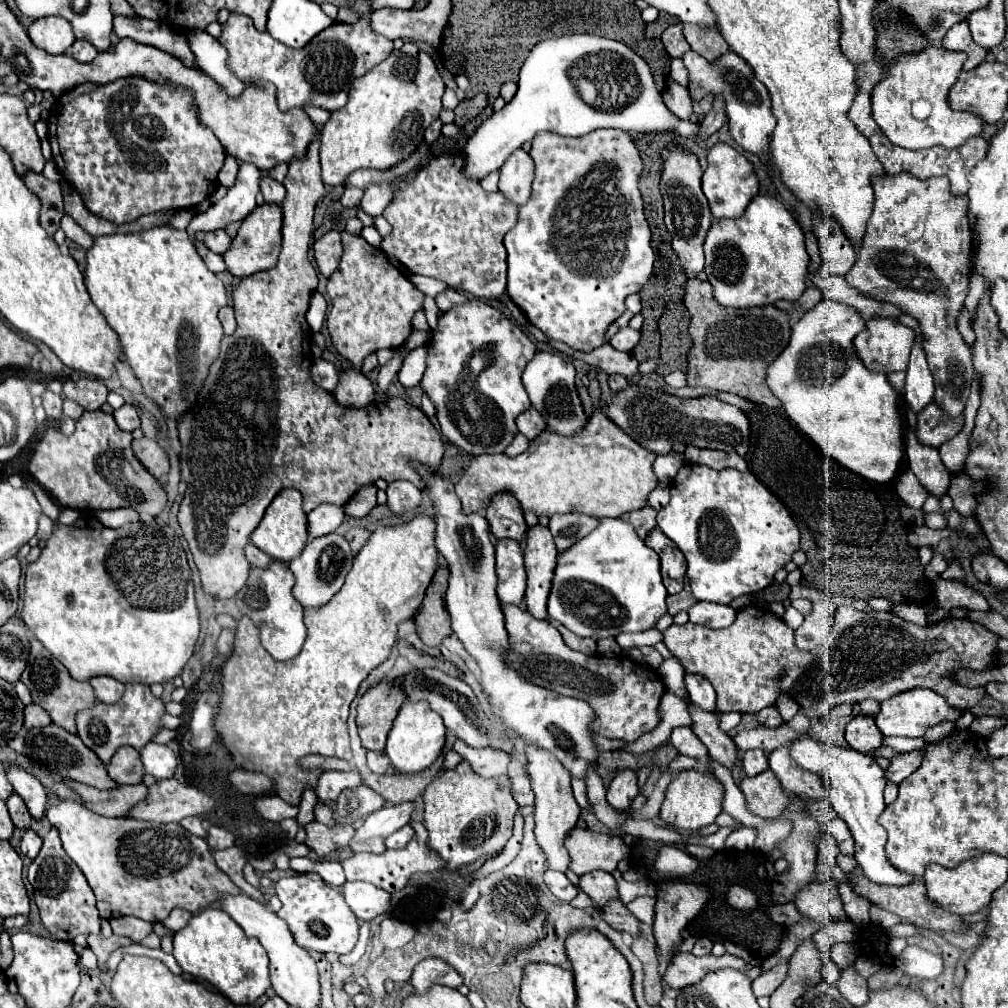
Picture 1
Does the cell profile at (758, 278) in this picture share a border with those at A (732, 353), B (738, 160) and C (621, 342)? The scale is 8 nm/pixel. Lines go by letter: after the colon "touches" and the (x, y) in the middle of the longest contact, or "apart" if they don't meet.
A: touches (731, 306)
B: touches (739, 216)
C: apart

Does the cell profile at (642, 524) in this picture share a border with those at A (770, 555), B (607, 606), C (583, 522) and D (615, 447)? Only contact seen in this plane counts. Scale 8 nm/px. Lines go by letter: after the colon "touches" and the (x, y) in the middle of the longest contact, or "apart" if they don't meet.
A: touches (656, 520)
B: touches (633, 528)
C: apart
D: touches (633, 510)

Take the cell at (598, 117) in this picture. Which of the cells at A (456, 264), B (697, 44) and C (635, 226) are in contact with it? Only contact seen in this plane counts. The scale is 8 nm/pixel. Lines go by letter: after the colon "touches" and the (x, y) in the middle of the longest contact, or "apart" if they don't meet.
A: touches (464, 168)
B: apart
C: touches (585, 134)

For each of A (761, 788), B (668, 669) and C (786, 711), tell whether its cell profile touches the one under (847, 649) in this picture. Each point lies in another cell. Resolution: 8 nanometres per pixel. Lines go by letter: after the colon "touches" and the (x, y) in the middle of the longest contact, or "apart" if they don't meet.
A: apart
B: touches (680, 663)
C: touches (791, 699)

